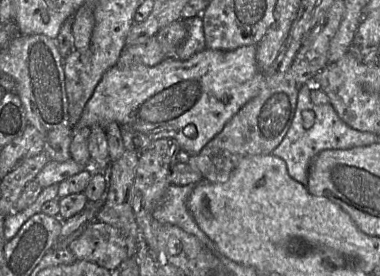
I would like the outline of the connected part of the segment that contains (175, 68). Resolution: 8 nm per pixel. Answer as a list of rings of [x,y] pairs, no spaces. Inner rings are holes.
[[[257,45],[242,46],[233,51],[220,51],[206,48],[205,50],[196,53],[190,59],[185,61],[178,59],[176,56],[170,56],[165,58],[162,62],[155,66],[135,64],[129,67],[123,67],[122,65],[117,64],[106,71],[103,75],[83,111],[78,126],[91,127],[95,124],[98,124],[105,128],[109,123],[117,122],[120,126],[129,126],[135,131],[150,135],[153,140],[162,137],[175,138],[178,141],[181,149],[183,150],[183,152],[181,152],[181,159],[187,158],[190,155],[197,154],[211,139],[213,139],[218,133],[222,131],[226,123],[236,113],[238,113],[238,111],[244,106],[244,104],[257,96],[260,91],[265,88],[265,74],[259,69],[257,65],[256,49]]]

